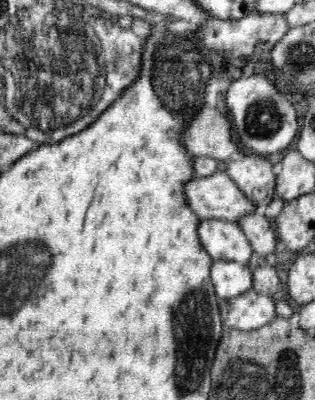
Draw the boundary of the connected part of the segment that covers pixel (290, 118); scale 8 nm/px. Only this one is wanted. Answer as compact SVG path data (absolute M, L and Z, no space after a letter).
M255 74L249 78L235 80L225 94L228 112L231 112L233 131L239 136L243 147L251 148L256 155L267 155L281 152L287 148L297 136L297 116L295 108L285 100L281 92L273 84L269 84L263 76Z

